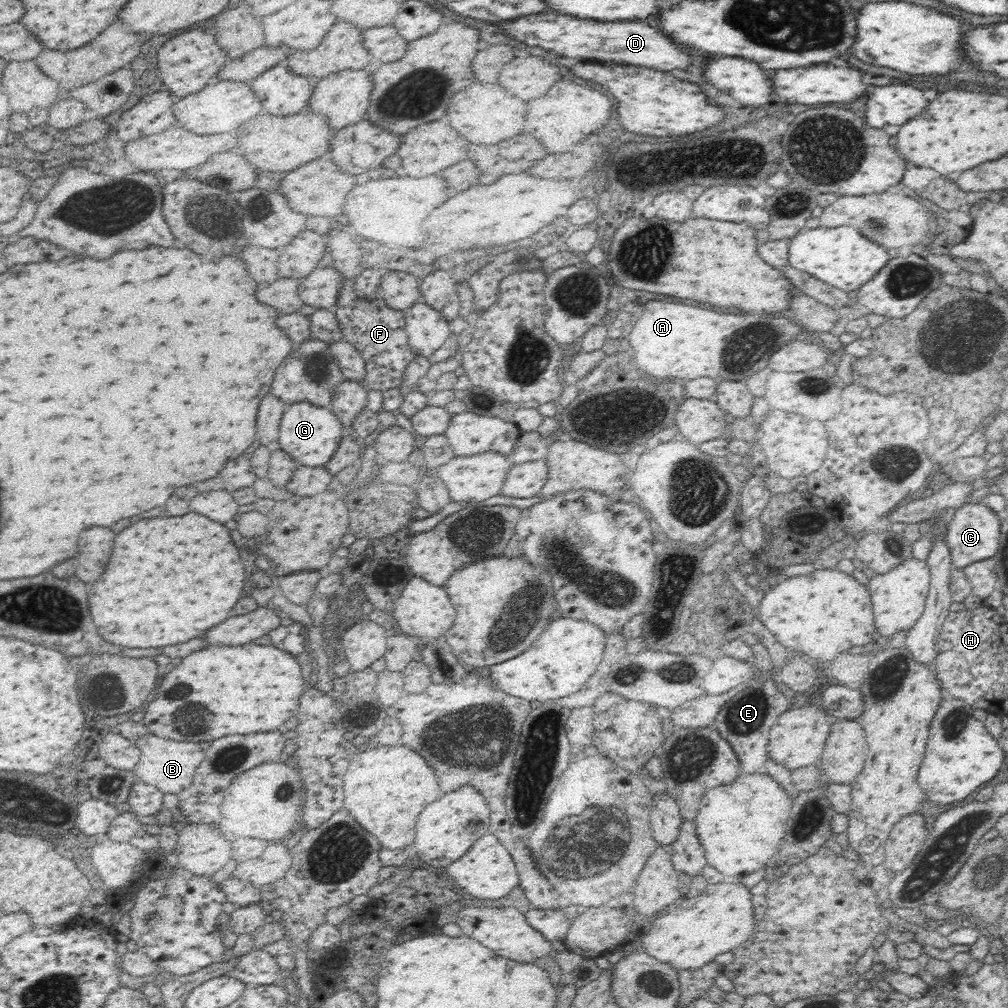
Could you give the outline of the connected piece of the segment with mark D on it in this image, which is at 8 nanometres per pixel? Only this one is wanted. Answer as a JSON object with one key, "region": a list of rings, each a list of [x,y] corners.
{"region":[[[536,14],[508,22],[502,26],[502,30],[528,46],[540,46],[570,58],[600,60],[614,64],[622,62],[622,64],[646,66],[652,70],[666,70],[666,72],[674,68],[692,66],[690,54],[682,52],[678,44],[674,44],[664,32],[656,30],[648,22],[594,22],[594,20],[580,20],[568,14]]]}

